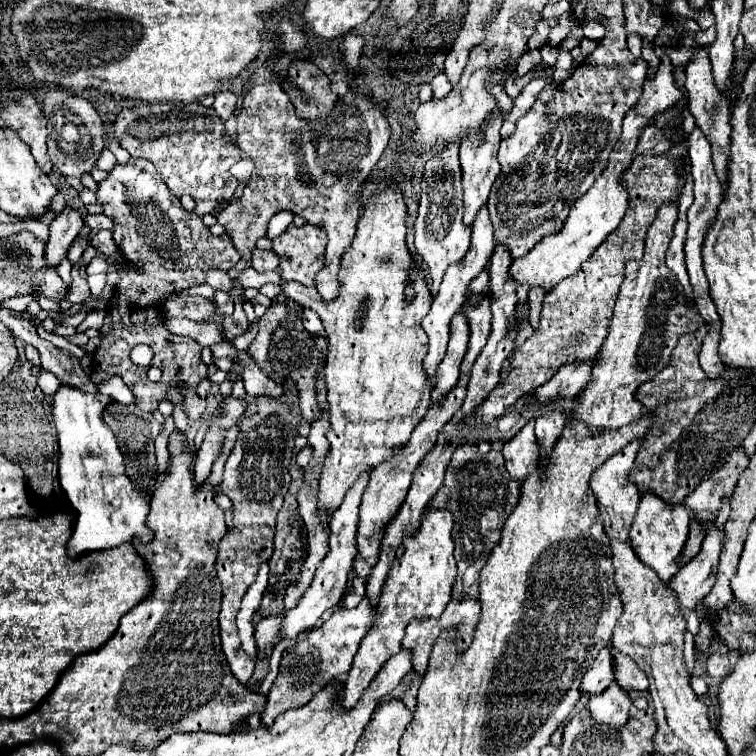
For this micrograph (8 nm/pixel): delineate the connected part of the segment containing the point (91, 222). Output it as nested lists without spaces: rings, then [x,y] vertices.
[[[95,214],[95,216],[87,216],[85,218],[87,220],[87,226],[89,228],[95,228],[95,230],[103,230],[103,228],[107,228],[107,230],[111,230],[111,226],[113,226],[113,222],[105,216],[105,214]]]

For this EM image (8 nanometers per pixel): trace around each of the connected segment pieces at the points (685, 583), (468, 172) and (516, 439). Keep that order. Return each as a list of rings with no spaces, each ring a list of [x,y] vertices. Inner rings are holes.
[[[715,526],[715,530],[711,530],[711,534],[705,536],[701,552],[671,578],[669,586],[675,590],[683,612],[691,612],[695,604],[703,600],[709,594],[711,586],[715,584],[721,548],[723,530]]]
[[[495,118],[495,120],[489,122],[483,140],[479,138],[479,132],[473,132],[463,140],[463,146],[461,146],[461,172],[463,172],[463,202],[465,202],[463,224],[465,226],[471,226],[477,212],[483,206],[487,206],[491,186],[493,186],[495,178],[499,176],[499,170],[501,170],[501,166],[497,162],[497,146],[501,142],[499,128],[501,128],[501,118]]]
[[[535,420],[527,422],[511,440],[503,446],[505,468],[515,480],[523,480],[529,472],[537,468],[541,446],[535,438]]]

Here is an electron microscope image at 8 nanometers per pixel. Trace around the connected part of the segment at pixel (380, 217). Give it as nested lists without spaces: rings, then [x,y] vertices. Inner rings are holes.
[[[395,188],[375,190],[365,200],[365,212],[357,224],[355,240],[343,254],[339,296],[329,304],[321,300],[313,286],[283,282],[275,270],[257,272],[249,266],[235,276],[243,288],[261,288],[267,282],[279,284],[289,300],[311,306],[323,322],[329,340],[325,382],[333,430],[327,432],[331,452],[319,478],[317,508],[327,520],[341,506],[345,492],[361,474],[387,462],[387,458],[407,442],[411,430],[421,422],[431,404],[431,376],[427,376],[423,366],[429,338],[421,326],[431,306],[431,294],[423,272],[411,270],[413,260],[405,246],[405,230],[407,206],[401,192]],[[407,280],[413,280],[415,288],[415,300],[411,304],[405,302]],[[361,302],[367,302],[367,316],[363,328],[355,330],[353,320]]]

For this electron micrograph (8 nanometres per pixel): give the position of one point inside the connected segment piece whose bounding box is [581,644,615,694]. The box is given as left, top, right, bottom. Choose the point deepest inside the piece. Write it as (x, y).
(599, 676)

